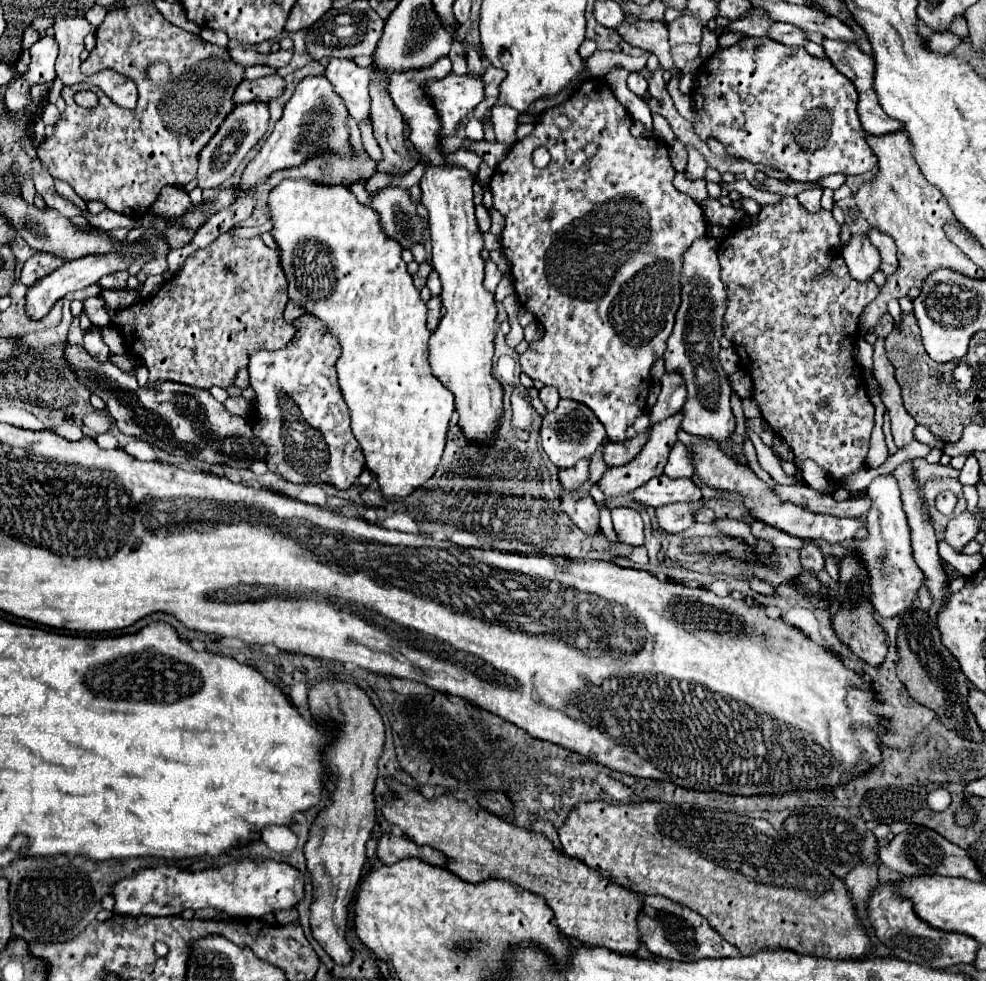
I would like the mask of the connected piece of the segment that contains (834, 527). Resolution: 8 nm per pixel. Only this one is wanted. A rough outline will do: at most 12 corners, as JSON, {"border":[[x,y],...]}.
{"border":[[688,446],[694,472],[738,492],[752,516],[802,540],[848,546],[866,518],[808,512],[776,498],[718,446]]}

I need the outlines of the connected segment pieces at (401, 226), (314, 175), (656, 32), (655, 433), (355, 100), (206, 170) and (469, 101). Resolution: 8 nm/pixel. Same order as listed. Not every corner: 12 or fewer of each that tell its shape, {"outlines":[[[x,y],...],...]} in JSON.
{"outlines":[[[404,188],[370,198],[384,232],[410,248],[424,242],[416,206]],[[314,156],[298,168],[270,176],[308,178],[320,184],[346,184],[374,176],[374,160]],[[660,20],[634,26],[624,22],[618,34],[658,56],[664,70],[676,74],[668,26]],[[680,412],[652,426],[640,454],[608,468],[600,490],[620,496],[664,474]],[[330,58],[326,76],[356,124],[370,124],[368,68]],[[268,102],[236,106],[200,152],[198,186],[232,176],[264,136]],[[454,72],[422,90],[452,136],[482,102],[480,78]]]}

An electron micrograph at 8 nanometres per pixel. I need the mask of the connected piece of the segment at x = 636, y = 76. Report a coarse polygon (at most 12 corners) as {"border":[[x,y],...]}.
{"border":[[638,70],[628,74],[628,88],[644,98],[648,82]]}

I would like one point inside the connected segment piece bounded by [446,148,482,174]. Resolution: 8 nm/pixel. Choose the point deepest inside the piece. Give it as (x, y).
(469, 160)

